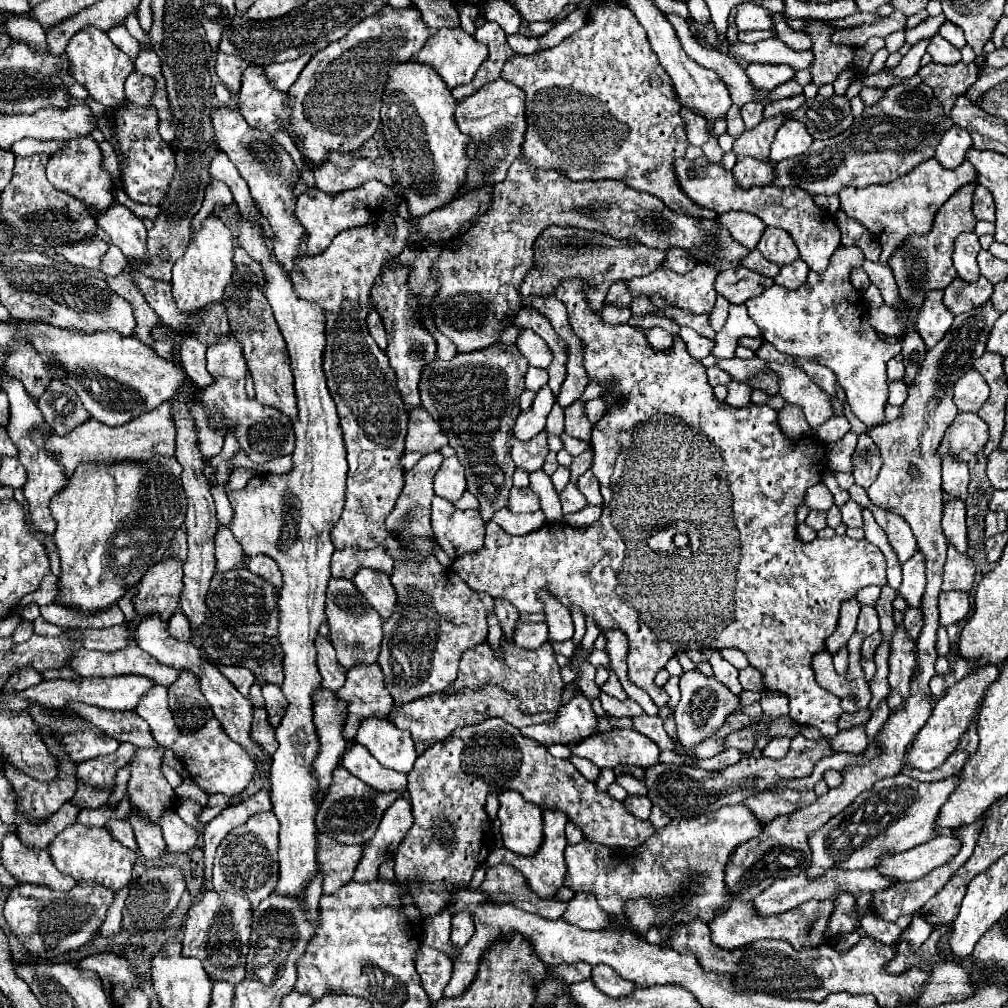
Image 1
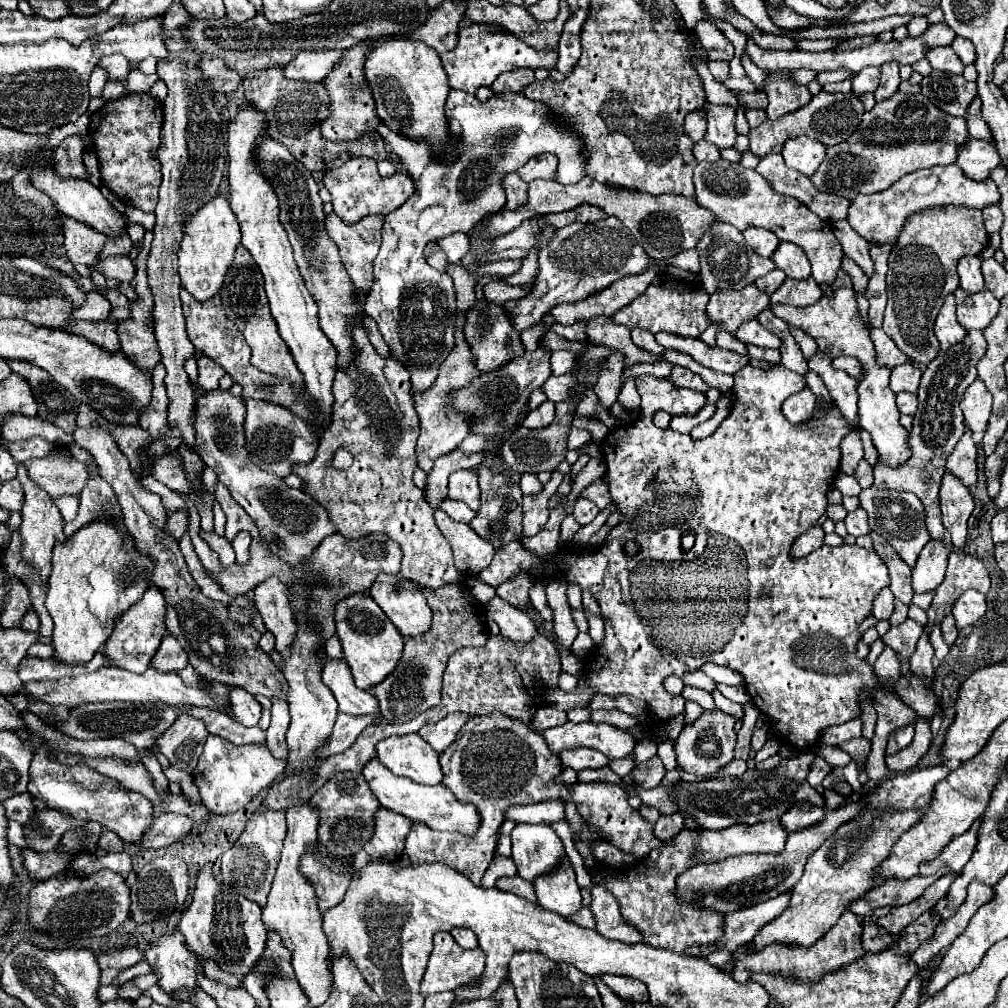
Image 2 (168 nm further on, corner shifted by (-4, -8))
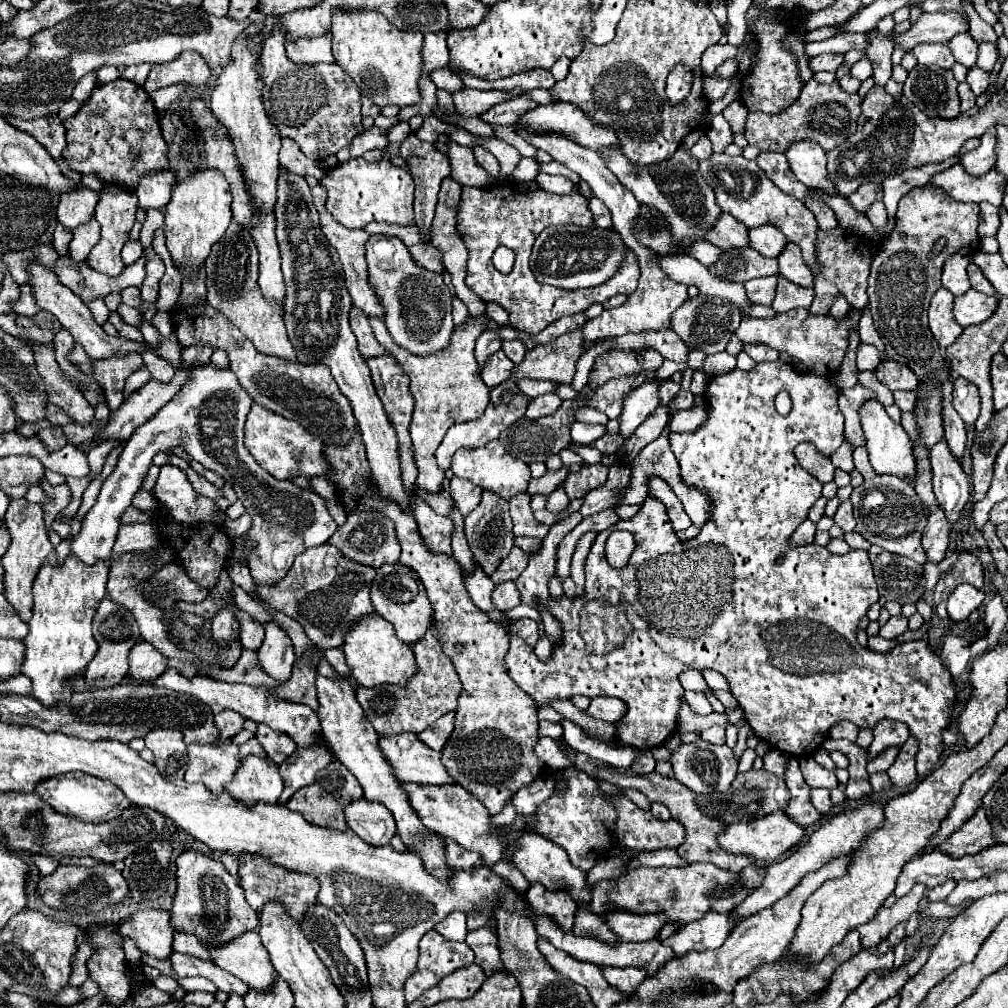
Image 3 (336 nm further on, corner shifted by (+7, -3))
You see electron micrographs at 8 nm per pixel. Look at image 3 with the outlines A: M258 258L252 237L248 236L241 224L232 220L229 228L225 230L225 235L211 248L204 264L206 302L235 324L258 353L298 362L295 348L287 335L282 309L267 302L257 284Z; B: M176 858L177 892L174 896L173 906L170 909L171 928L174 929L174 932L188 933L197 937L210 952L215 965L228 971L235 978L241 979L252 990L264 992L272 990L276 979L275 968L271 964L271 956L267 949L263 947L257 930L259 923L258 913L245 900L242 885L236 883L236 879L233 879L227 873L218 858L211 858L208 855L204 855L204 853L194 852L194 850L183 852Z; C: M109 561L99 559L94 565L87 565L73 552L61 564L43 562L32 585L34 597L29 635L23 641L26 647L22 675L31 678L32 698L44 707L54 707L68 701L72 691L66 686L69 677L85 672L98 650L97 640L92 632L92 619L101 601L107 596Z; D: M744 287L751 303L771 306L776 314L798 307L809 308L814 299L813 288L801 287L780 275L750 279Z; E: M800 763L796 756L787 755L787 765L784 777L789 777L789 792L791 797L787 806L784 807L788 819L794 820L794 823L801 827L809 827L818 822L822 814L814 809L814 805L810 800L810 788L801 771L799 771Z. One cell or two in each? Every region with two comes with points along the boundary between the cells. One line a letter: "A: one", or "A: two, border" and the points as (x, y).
A: one
B: two, border (256, 929), (248, 930), (223, 946), (206, 946)
C: one
D: two, border (779, 275), (774, 296), (771, 299), (771, 305)
E: one

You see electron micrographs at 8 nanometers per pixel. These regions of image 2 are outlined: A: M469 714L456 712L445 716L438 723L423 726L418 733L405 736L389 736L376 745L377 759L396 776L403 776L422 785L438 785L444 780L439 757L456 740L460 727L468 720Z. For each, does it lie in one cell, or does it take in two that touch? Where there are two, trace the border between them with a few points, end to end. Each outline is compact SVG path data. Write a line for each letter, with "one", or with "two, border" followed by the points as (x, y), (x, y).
A: two, border (416, 733), (428, 743), (439, 753)

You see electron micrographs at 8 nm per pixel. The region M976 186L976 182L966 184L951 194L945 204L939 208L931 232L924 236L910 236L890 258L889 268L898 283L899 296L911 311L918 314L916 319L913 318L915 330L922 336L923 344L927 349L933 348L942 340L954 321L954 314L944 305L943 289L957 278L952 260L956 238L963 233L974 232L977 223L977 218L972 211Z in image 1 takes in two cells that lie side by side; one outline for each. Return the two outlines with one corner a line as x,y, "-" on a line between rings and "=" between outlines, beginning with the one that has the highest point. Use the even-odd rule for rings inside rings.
976,182
966,184
951,194
945,204
939,208
931,232
924,236
910,236
890,258
889,268
898,283
899,296
911,311
916,311
921,307
929,290
946,289
952,280
957,278
952,253
958,236
974,232
977,218
973,214
972,206
976,186
=
943,289
929,290
921,307
915,311
915,330
922,336
923,344
929,348
936,346
949,331
954,314
946,308
943,302

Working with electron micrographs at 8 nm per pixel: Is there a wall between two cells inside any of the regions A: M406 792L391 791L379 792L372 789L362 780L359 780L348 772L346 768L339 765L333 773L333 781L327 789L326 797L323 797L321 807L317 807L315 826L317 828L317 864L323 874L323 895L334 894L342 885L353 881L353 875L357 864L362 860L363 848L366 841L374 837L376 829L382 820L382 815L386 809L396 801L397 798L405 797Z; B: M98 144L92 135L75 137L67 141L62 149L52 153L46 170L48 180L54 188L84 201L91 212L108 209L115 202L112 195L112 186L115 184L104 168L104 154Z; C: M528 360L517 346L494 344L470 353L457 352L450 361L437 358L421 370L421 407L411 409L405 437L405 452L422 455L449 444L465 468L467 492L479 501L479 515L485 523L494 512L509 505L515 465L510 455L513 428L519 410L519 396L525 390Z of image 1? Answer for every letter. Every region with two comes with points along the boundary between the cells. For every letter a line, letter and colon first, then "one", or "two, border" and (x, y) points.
A: two, border (318, 834), (328, 835), (340, 843), (361, 843), (363, 845)
B: one
C: two, border (421, 407), (437, 423), (445, 434), (448, 443)

